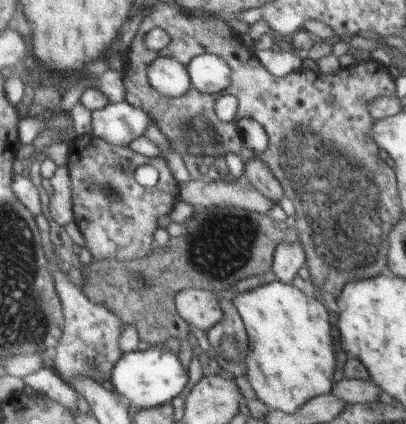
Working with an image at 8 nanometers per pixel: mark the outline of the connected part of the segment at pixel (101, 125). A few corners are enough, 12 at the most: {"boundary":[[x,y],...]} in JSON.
{"boundary":[[123,100],[90,112],[90,134],[127,146],[147,113]]}

